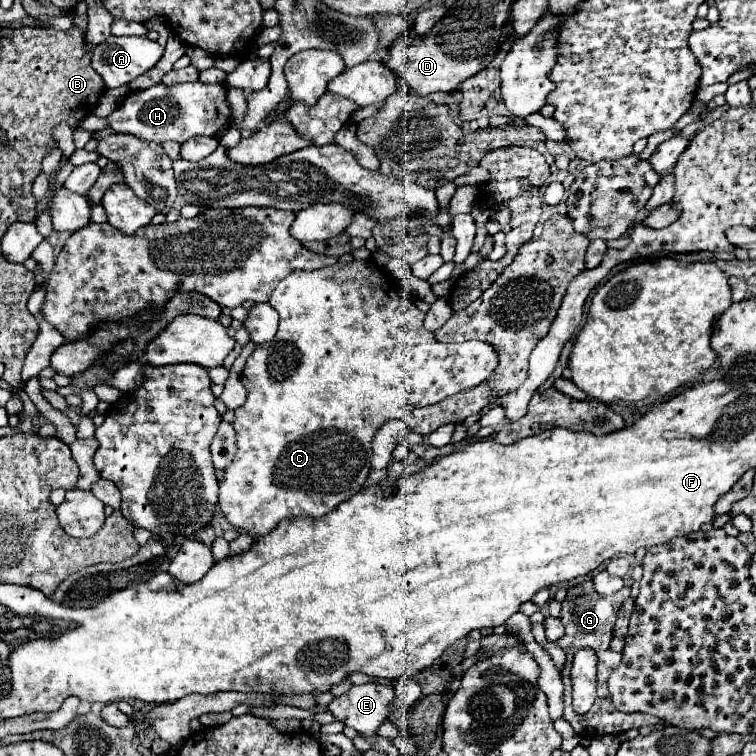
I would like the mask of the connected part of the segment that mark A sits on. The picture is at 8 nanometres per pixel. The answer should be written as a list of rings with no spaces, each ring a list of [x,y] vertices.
[[[108,37],[104,43],[100,43],[94,49],[92,67],[102,75],[106,89],[116,89],[144,75],[160,61],[162,55],[164,55],[164,47],[158,41],[152,41],[148,37]]]

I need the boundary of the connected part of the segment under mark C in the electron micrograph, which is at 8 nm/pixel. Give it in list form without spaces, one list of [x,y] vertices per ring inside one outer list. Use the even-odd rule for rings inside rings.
[[[354,259],[352,263],[338,261],[336,265],[314,269],[314,271],[294,271],[286,279],[282,279],[278,283],[278,287],[272,291],[268,303],[280,313],[278,333],[274,335],[272,341],[256,345],[252,355],[246,359],[240,379],[242,379],[242,385],[246,387],[248,397],[246,397],[246,403],[236,409],[236,421],[232,423],[236,429],[238,451],[236,451],[232,465],[224,471],[224,481],[220,483],[220,501],[218,501],[220,511],[234,527],[250,533],[252,537],[262,537],[262,535],[270,533],[282,519],[288,519],[288,517],[320,519],[320,517],[328,515],[332,509],[336,509],[340,503],[348,501],[352,497],[352,493],[358,493],[370,471],[372,437],[374,437],[376,429],[384,421],[392,419],[392,413],[396,413],[396,401],[392,401],[392,397],[396,397],[396,393],[392,393],[392,369],[396,369],[396,365],[400,365],[398,369],[402,369],[400,373],[396,373],[396,377],[400,379],[400,391],[404,391],[402,409],[406,409],[406,411],[412,411],[414,407],[422,407],[422,405],[434,405],[450,395],[468,391],[468,389],[480,385],[482,381],[486,381],[492,375],[492,371],[496,369],[498,353],[496,353],[494,345],[490,345],[490,343],[484,343],[484,341],[464,341],[464,343],[450,343],[450,345],[438,343],[434,333],[426,331],[422,325],[426,313],[422,313],[409,298],[394,291],[392,279],[386,279],[386,277],[388,277],[386,271],[382,271],[382,267],[378,267],[374,261]]]

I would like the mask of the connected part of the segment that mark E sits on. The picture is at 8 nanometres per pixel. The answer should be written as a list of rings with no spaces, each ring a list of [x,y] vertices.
[[[380,683],[352,685],[340,697],[334,697],[330,711],[342,723],[348,721],[360,735],[374,735],[380,723],[390,715],[390,701],[394,699],[394,687]]]

